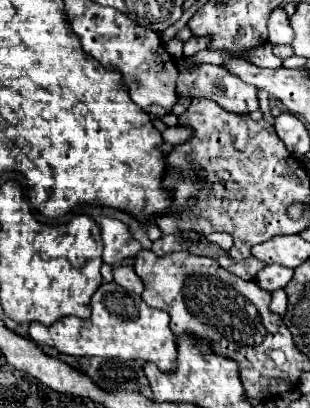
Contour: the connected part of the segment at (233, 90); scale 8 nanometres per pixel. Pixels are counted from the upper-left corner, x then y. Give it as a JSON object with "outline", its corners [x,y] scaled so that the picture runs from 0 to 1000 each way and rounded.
{"outline":[[[639,159],[574,184],[574,238],[658,238],[761,282],[832,272],[832,218],[742,184],[710,159]]]}

